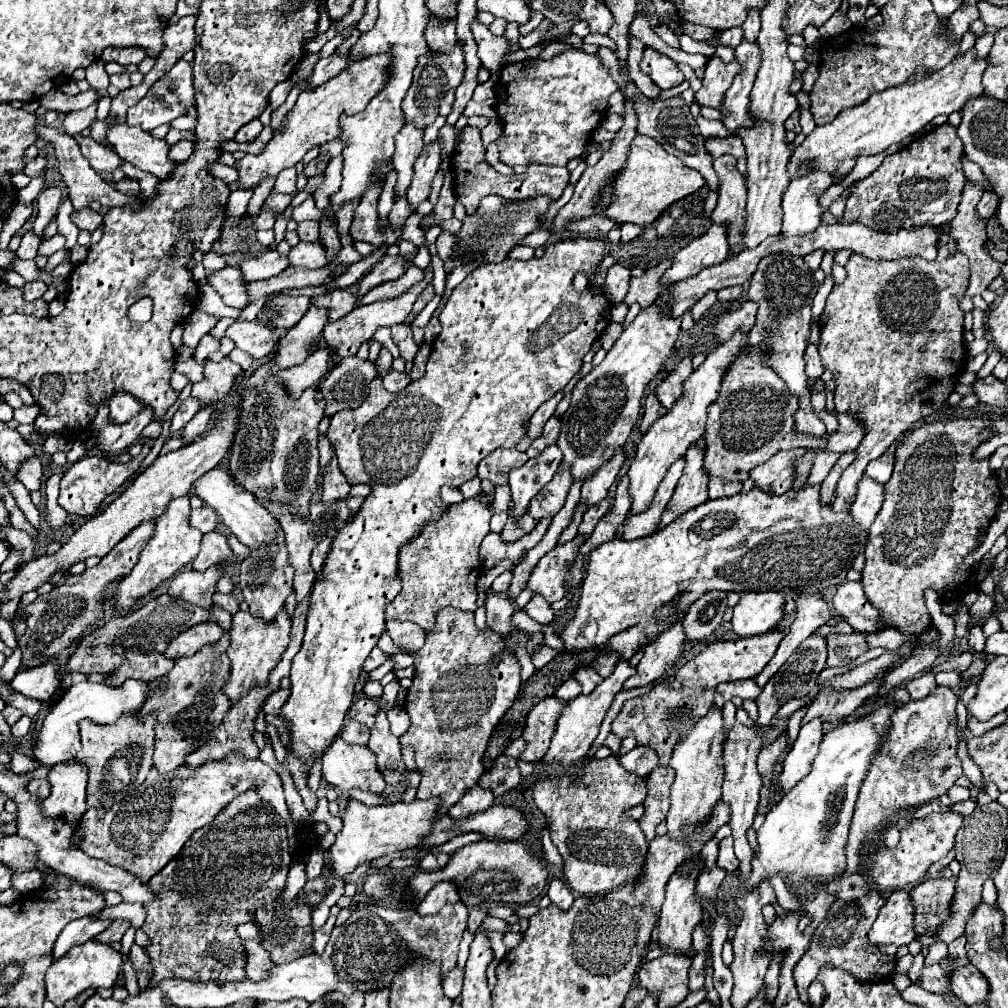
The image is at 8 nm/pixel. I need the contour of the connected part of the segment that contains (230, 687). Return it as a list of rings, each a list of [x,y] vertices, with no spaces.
[[[284,610],[276,622],[264,622],[262,618],[256,618],[248,612],[238,612],[232,616],[232,628],[230,628],[230,646],[226,650],[230,658],[230,676],[224,684],[224,694],[230,698],[232,704],[236,704],[244,694],[248,694],[254,686],[264,688],[268,686],[268,676],[280,662],[284,650],[290,644],[290,616]]]

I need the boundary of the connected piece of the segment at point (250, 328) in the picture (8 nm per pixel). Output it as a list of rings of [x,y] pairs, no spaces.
[[[252,320],[252,322],[234,322],[226,330],[226,338],[230,338],[236,344],[236,348],[260,360],[276,350],[276,344],[280,336],[284,336],[284,332],[286,330],[272,330],[270,326],[262,326]]]

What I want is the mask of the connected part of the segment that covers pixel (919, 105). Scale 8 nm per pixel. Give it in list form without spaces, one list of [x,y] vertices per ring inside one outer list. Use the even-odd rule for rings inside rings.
[[[968,50],[964,56],[954,58],[948,66],[930,76],[926,76],[924,70],[918,70],[914,82],[872,94],[872,98],[868,98],[864,104],[840,112],[834,122],[816,126],[812,134],[808,134],[806,140],[792,152],[788,162],[790,178],[800,178],[800,168],[806,164],[804,160],[810,160],[810,172],[824,170],[834,178],[846,178],[852,172],[858,156],[880,154],[892,144],[902,142],[906,136],[922,130],[934,116],[952,114],[954,110],[960,110],[966,100],[982,96],[984,86],[980,78],[984,68],[986,60],[976,60],[974,50]]]

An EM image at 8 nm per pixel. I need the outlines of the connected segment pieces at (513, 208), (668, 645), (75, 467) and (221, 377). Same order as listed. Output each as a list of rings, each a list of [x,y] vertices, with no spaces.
[[[490,194],[480,200],[480,206],[476,208],[474,214],[466,214],[462,220],[462,228],[456,234],[456,244],[452,252],[452,260],[460,264],[468,262],[478,262],[478,264],[490,264],[490,262],[502,262],[510,254],[514,246],[520,244],[522,238],[532,234],[542,226],[542,218],[548,212],[548,206],[552,200],[548,196],[536,196],[536,198],[526,198],[526,200],[516,200],[516,202],[506,202],[504,198]]]
[[[674,622],[668,630],[664,630],[656,640],[646,646],[644,656],[636,666],[636,674],[624,682],[624,688],[636,688],[658,680],[682,656],[684,642],[686,634],[682,630],[682,624]]]
[[[144,442],[142,444],[142,452],[132,458],[128,464],[118,464],[118,462],[108,462],[108,458],[104,456],[98,456],[98,454],[88,454],[84,456],[82,460],[78,460],[76,464],[72,464],[66,472],[64,472],[64,478],[60,482],[60,498],[58,498],[58,504],[66,510],[66,512],[74,512],[74,514],[94,514],[96,508],[100,506],[100,502],[110,496],[112,492],[116,492],[124,480],[128,480],[142,464],[142,460],[146,458],[146,454],[150,452],[150,444]]]
[[[224,358],[222,362],[206,362],[206,368],[204,368],[204,380],[202,382],[196,382],[192,386],[192,398],[198,400],[202,404],[202,408],[206,406],[216,406],[218,402],[222,402],[232,384],[234,384],[234,378],[240,374],[240,366],[230,362],[228,358]]]

